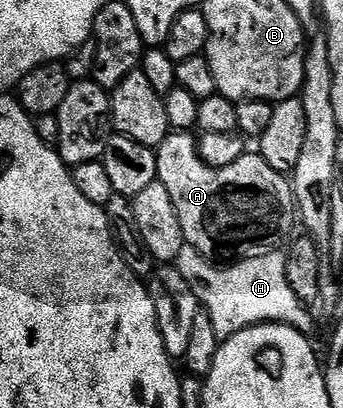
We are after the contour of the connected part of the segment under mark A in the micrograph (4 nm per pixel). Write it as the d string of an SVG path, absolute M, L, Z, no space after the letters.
M174 131L170 134L155 151L158 164L157 180L167 188L167 193L171 196L171 202L174 204L175 214L177 214L179 218L179 225L182 226L184 243L199 254L203 254L206 260L220 262L222 265L228 266L236 264L238 260L259 258L260 256L266 256L267 254L278 251L278 249L280 249L282 245L294 235L293 224L295 228L295 221L298 219L298 215L297 206L293 199L293 185L284 175L282 175L282 173L271 170L271 166L267 166L267 162L261 155L253 154L252 156L252 154L246 154L239 158L239 162L232 162L231 166L223 166L222 169L215 169L211 166L207 166L207 162L203 162L203 158L200 157L199 150L197 149L197 140L194 139L192 135L178 131Z

